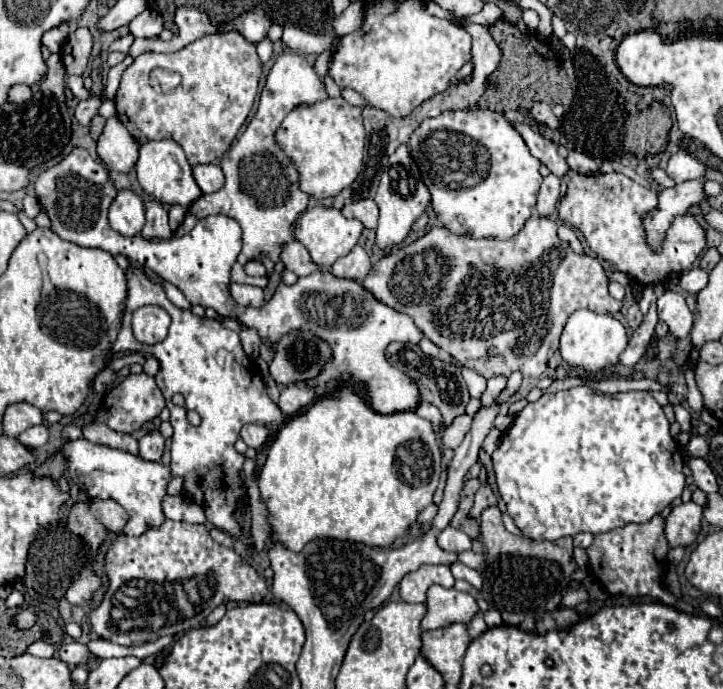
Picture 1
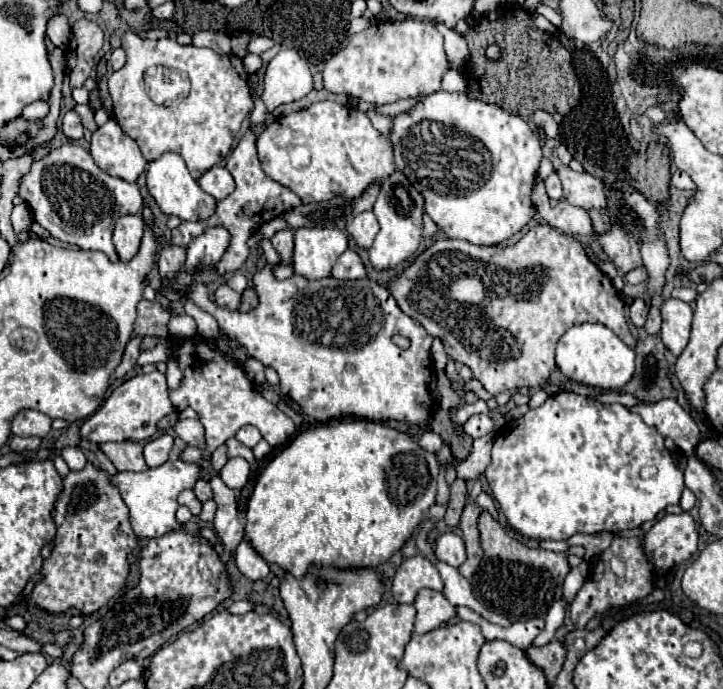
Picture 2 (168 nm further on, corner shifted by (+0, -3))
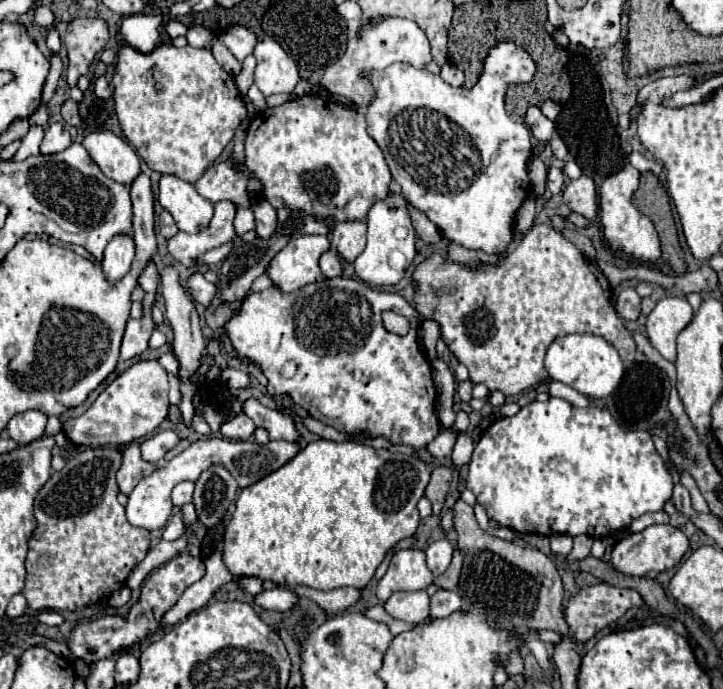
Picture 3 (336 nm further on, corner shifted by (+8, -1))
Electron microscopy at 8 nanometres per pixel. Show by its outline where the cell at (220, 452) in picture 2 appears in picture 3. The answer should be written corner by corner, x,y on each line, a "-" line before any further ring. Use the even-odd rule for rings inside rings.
236,414
232,420
226,420
220,428
222,436
230,440
248,440
254,434
254,430
256,426
246,414

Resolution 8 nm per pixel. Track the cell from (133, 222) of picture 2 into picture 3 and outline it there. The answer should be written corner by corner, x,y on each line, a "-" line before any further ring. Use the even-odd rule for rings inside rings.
116,236
104,250
102,270
108,282
122,280
134,262
134,240
130,236

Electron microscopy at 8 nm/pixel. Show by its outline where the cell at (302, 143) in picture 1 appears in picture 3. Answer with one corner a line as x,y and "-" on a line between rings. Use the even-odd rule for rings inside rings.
306,94
260,112
248,126
244,148
246,166
262,184
260,194
274,208
300,210
310,214
314,220
332,218
332,226
336,226
338,222
366,220
368,210
388,196
392,176
382,150
366,130
364,114
316,94

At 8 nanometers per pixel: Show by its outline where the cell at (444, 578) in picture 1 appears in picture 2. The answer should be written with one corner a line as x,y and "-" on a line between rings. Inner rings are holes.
414,556
404,560
392,580
392,594
400,604
412,604
420,590
432,588
442,592
444,582
438,568
426,556

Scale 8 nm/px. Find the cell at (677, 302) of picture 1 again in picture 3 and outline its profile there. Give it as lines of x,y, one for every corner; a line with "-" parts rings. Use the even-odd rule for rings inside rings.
680,296
662,298
646,318
650,344
668,360
676,360
676,336
692,322
694,310

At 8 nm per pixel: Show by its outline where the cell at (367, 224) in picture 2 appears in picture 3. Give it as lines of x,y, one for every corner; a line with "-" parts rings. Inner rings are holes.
340,222
332,232
332,246
346,262
354,262
366,246
366,222

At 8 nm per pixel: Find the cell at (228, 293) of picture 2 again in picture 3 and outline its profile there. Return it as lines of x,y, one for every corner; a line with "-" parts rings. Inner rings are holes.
194,272
194,274
188,278
186,290
188,290
188,294
190,294
196,302
200,302
200,304
204,304
204,306
208,306
208,304
212,302
214,294
216,294
216,286
210,284
200,272

